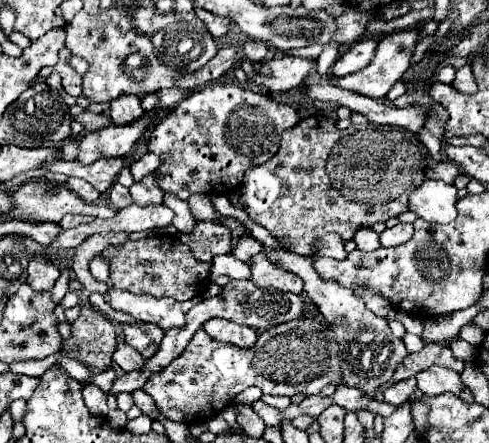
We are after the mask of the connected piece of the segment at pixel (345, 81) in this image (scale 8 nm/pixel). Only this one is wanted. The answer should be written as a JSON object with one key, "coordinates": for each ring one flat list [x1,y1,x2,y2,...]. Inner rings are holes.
{"coordinates":[[405,29,405,31,395,31,395,33,389,33,385,35,379,45,377,45,377,55,375,59,363,69,363,71,355,71,355,75,347,75,347,77,339,77,339,79,331,79,333,85,339,85,343,89,349,89,349,91,355,91,355,93,361,93,361,95,367,95,371,99,383,99,389,89,403,77,403,73,411,67,411,59,413,59,413,51,415,51,415,45,419,41,419,29]]}

